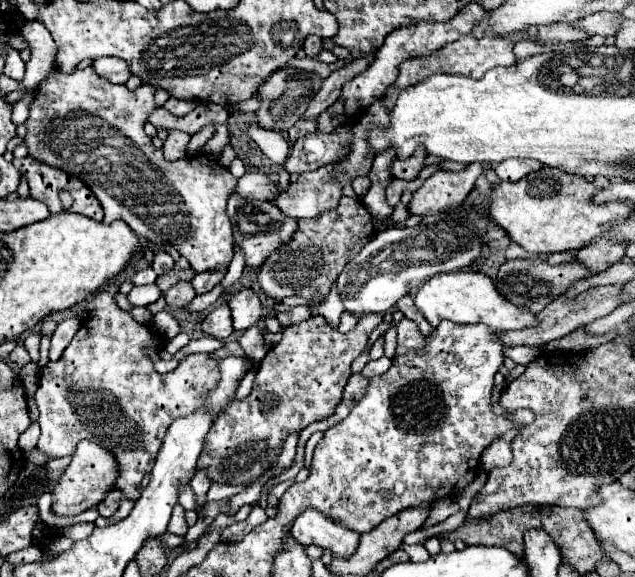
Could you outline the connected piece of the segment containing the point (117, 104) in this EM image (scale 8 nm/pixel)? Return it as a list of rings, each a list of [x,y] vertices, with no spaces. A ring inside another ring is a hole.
[[[94,68],[76,70],[74,74],[62,74],[60,70],[54,70],[48,80],[44,80],[38,88],[34,88],[34,100],[32,100],[32,104],[30,104],[30,118],[26,120],[28,132],[26,132],[26,138],[24,138],[24,142],[28,144],[28,152],[30,152],[32,158],[36,158],[36,160],[40,160],[40,162],[44,162],[44,164],[56,166],[56,168],[64,170],[64,172],[70,174],[70,176],[78,176],[78,178],[96,194],[96,198],[100,200],[100,204],[102,204],[102,208],[104,208],[104,222],[106,222],[106,224],[112,224],[114,220],[124,220],[140,238],[148,240],[152,246],[154,246],[154,244],[156,244],[158,248],[162,248],[164,244],[176,246],[178,252],[190,260],[190,266],[192,266],[192,270],[196,270],[196,272],[226,268],[226,266],[230,264],[230,260],[232,260],[232,244],[234,244],[232,224],[230,224],[230,220],[228,220],[228,216],[226,216],[226,202],[228,202],[228,198],[230,198],[232,192],[234,192],[234,188],[236,188],[236,184],[238,184],[238,178],[234,178],[234,176],[230,174],[230,170],[226,170],[226,168],[220,166],[216,160],[212,160],[210,156],[204,156],[204,154],[200,154],[200,156],[186,156],[186,158],[176,160],[176,162],[166,162],[166,160],[164,160],[162,152],[152,144],[152,140],[150,140],[150,138],[146,136],[146,132],[144,132],[144,122],[148,120],[150,112],[154,112],[154,108],[158,108],[156,102],[154,102],[154,92],[156,92],[156,88],[154,88],[152,84],[142,84],[142,86],[140,86],[138,90],[134,90],[134,92],[128,90],[126,86],[112,84],[112,82],[100,78],[100,76],[94,72]]]

